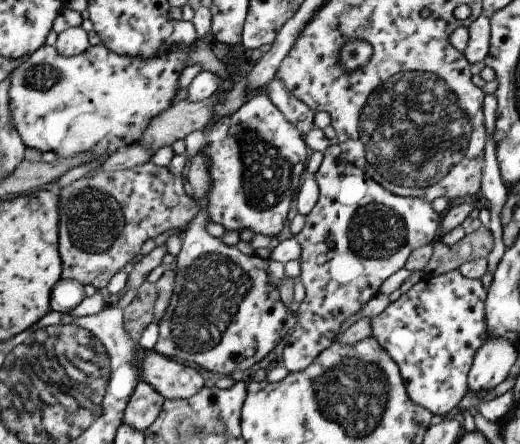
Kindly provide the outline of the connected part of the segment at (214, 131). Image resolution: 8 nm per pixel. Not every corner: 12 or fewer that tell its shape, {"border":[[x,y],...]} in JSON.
{"border":[[267,92],[185,138],[210,223],[277,236],[308,145]]}

